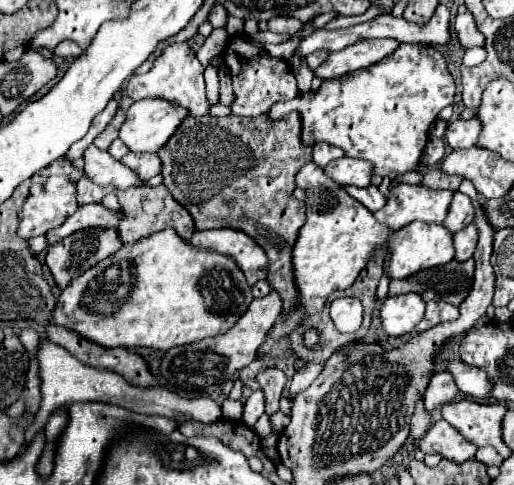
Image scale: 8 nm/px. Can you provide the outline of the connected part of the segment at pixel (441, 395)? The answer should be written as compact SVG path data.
M434 372L430 378L430 384L424 392L426 410L432 412L436 406L452 402L456 398L456 394L458 394L458 388L448 372Z

